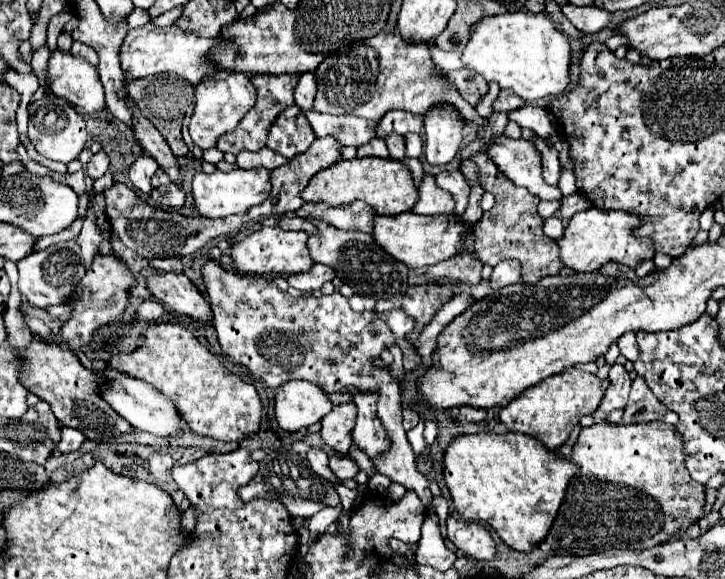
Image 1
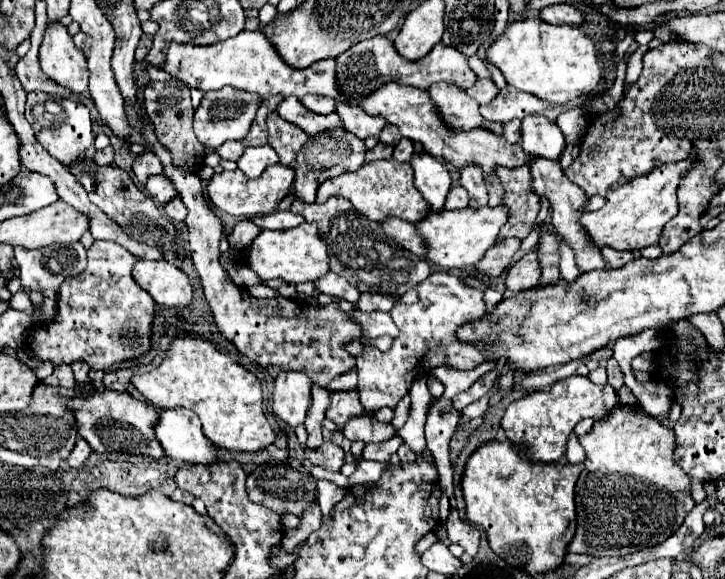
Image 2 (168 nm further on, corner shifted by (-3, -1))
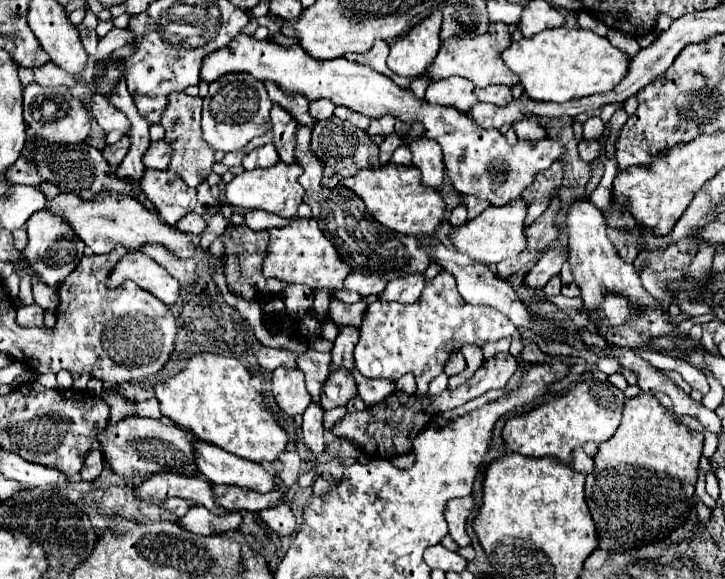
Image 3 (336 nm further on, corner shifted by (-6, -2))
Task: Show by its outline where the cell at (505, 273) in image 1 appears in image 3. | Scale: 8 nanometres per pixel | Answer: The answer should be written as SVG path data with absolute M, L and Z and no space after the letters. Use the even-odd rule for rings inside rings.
M549 247L543 257L537 261L537 265L525 275L523 285L527 289L541 289L553 275L561 271L561 265L567 261L567 249L565 247Z

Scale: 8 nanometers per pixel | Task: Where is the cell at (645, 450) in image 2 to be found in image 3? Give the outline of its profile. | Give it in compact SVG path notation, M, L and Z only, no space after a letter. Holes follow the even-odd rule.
M637 395L629 399L623 407L623 419L615 435L609 441L599 443L593 457L595 469L587 475L585 481L585 501L591 511L599 549L619 551L635 549L641 545L651 545L667 539L671 533L681 529L693 513L693 493L697 483L697 465L703 449L703 435L691 433L685 427L677 425L673 415L653 397Z

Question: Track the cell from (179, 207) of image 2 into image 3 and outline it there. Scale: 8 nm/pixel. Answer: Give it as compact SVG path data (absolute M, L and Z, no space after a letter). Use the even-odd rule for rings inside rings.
M187 213L179 219L177 223L177 229L183 231L183 233L193 233L193 235L199 235L203 229L205 229L205 221L201 215L197 213Z

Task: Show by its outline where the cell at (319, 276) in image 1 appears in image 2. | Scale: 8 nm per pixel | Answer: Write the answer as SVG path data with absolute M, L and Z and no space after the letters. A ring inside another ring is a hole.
M328 272L328 276L316 280L316 288L322 294L330 294L330 296L336 296L336 298L342 298L348 302L356 302L360 296L360 292L354 284L350 284L346 278L342 278L334 272Z

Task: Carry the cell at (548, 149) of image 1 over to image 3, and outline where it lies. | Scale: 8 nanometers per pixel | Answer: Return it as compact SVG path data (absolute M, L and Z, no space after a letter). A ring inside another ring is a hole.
M529 117L529 119L515 123L513 129L515 129L517 137L527 141L527 143L537 143L541 139L547 139L547 129L535 117Z

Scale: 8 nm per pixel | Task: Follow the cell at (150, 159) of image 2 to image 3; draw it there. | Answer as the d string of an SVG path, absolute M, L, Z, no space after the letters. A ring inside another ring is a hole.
M157 141L157 143L151 143L151 147L147 149L147 153L143 157L143 163L149 169L159 169L161 171L161 169L167 169L169 155L171 155L171 147L167 147L167 143L163 143L163 141Z

